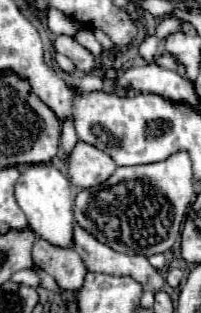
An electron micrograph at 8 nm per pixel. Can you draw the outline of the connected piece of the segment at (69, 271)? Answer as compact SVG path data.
M44 238L36 240L36 246L32 250L32 260L34 266L48 272L62 290L70 292L76 292L82 286L84 274L88 272L84 268L84 262L72 248L54 246Z

